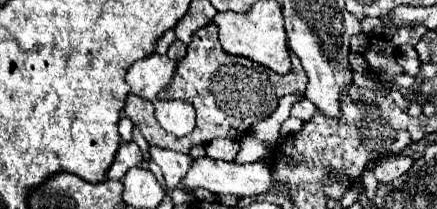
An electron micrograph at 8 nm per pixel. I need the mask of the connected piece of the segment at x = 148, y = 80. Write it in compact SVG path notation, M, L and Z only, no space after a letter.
M148 55L136 61L126 75L126 83L130 85L132 93L144 99L156 99L164 87L168 87L174 79L178 63L168 55Z

